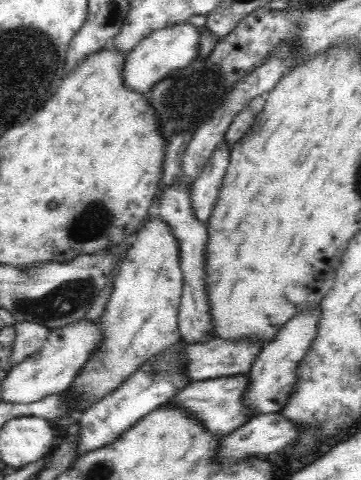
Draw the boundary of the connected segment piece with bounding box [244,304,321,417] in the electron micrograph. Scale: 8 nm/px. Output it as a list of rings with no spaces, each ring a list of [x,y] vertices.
[[[319,304],[304,308],[300,314],[294,314],[292,320],[288,320],[276,334],[276,337],[266,343],[258,356],[251,362],[252,366],[247,372],[249,378],[248,389],[245,390],[245,406],[253,410],[253,416],[279,412],[288,402],[289,396],[296,384],[296,367],[302,360],[304,354],[308,352],[310,344],[316,340],[317,324],[321,312]]]

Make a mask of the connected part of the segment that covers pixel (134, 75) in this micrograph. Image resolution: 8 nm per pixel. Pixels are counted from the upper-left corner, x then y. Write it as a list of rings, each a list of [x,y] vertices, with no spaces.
[[[188,21],[154,30],[126,54],[125,65],[121,72],[125,86],[130,90],[147,93],[158,81],[172,72],[177,72],[178,69],[184,69],[194,57],[198,56],[199,38],[200,29]]]

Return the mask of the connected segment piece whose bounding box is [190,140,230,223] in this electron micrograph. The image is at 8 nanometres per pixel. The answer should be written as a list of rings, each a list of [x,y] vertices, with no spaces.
[[[223,142],[212,152],[206,168],[191,186],[192,213],[200,222],[208,222],[218,198],[227,166],[229,165],[230,146]]]

